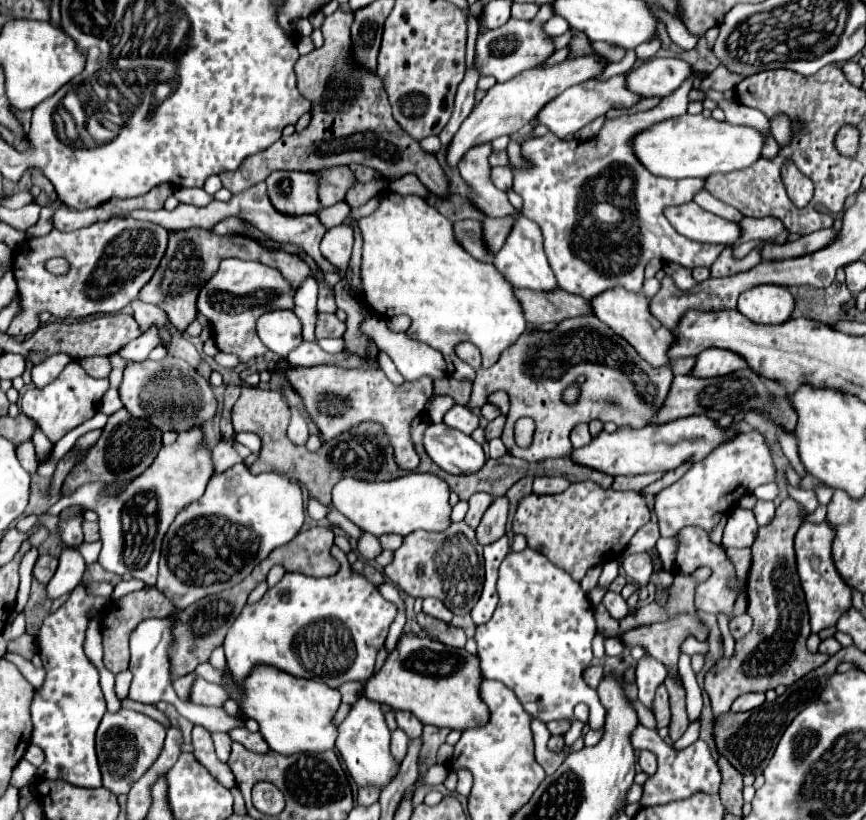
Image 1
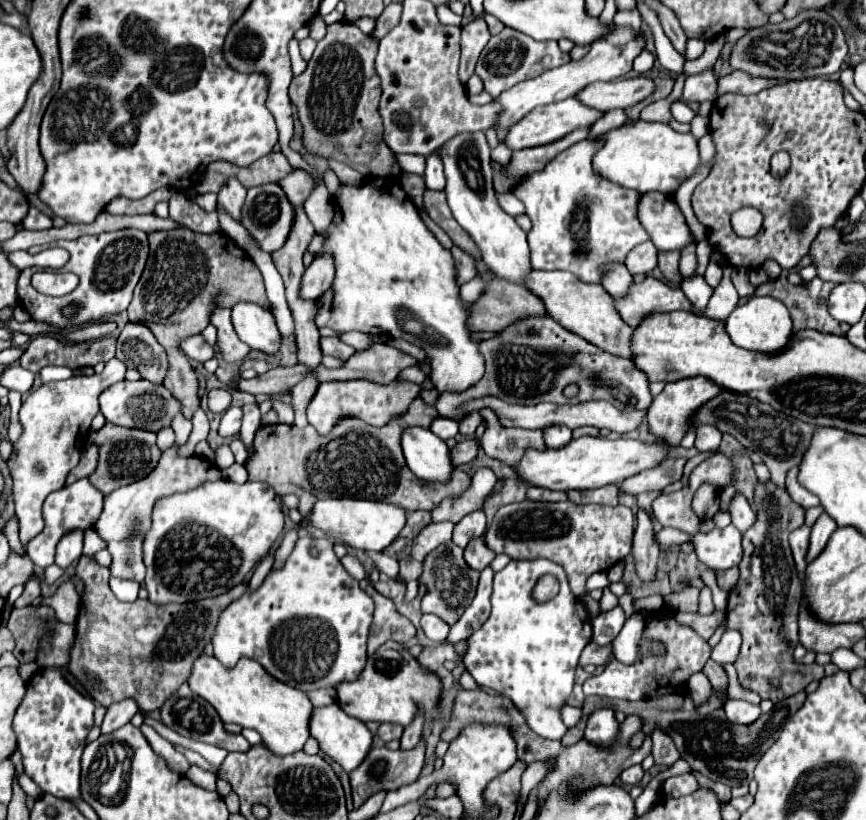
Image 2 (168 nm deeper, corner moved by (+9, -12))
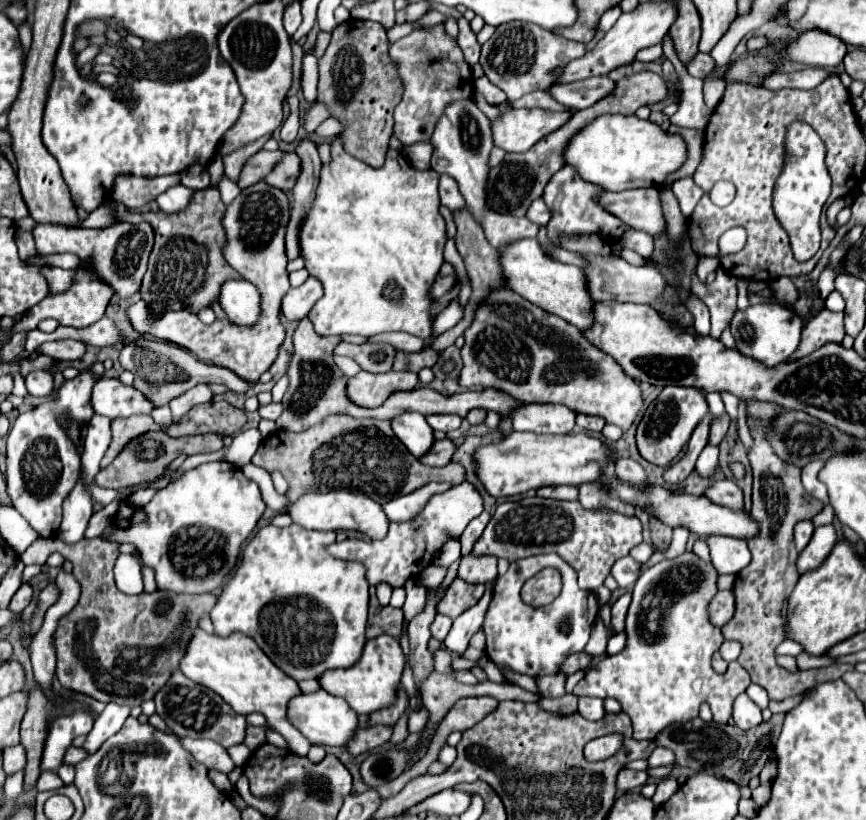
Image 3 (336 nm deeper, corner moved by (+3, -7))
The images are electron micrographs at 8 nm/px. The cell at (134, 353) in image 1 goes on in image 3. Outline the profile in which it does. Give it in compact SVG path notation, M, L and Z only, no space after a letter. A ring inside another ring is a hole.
M80 374L74 380L66 380L58 388L58 396L54 400L42 402L34 410L20 414L8 432L6 492L14 510L24 516L24 520L36 530L40 538L50 538L60 528L62 502L80 476L80 456L76 454L74 444L66 438L64 430L58 426L56 414L66 412L80 422L88 422L94 414L90 406L90 392L94 382L96 380L90 374Z

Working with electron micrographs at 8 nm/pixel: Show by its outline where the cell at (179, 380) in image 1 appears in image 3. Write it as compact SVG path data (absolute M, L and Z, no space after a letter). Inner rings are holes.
M100 376L92 388L92 410L116 420L132 414L150 414L154 408L136 388L126 386L116 378Z

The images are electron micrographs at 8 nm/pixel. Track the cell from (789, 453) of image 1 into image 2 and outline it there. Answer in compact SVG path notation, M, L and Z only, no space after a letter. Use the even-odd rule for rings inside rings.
M798 469L788 471L788 475L786 475L786 491L792 495L792 499L794 499L800 507L804 507L804 509L808 509L808 507L818 507L818 505L820 505L818 497L816 497L814 493L806 491L806 489L796 481L796 473L798 473Z

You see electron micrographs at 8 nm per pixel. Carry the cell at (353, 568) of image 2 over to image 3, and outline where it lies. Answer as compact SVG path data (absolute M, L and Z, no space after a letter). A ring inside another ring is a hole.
M462 482L452 486L448 492L434 494L424 510L412 516L406 522L390 522L388 534L382 540L362 540L362 538L346 538L344 542L336 542L330 548L330 554L342 560L358 560L368 570L368 582L372 586L386 582L392 588L400 588L410 578L418 578L422 570L432 564L434 556L440 552L442 544L452 538L458 538L468 522L482 512L482 498L478 490L470 482Z

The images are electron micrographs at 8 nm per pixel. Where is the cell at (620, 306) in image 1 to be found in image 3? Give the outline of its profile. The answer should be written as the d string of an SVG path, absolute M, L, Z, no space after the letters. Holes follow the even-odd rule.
M524 238L524 242L512 242L508 250L498 250L498 262L506 286L520 294L524 300L540 306L542 310L564 318L576 328L588 328L592 324L592 298L586 290L584 272L578 266L560 264L548 258L536 238Z

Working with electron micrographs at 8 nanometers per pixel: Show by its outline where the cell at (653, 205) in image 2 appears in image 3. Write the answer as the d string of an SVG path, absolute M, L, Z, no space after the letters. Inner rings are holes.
M658 188L648 190L624 190L624 192L600 192L600 206L620 218L624 224L648 234L662 232L666 226Z

